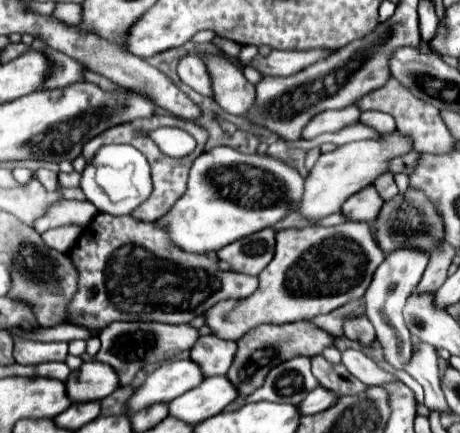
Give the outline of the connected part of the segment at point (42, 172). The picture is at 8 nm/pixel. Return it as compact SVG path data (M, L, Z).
M38 168L34 172L34 178L48 190L48 192L54 192L58 188L58 174L52 172L52 170L46 170L46 168Z

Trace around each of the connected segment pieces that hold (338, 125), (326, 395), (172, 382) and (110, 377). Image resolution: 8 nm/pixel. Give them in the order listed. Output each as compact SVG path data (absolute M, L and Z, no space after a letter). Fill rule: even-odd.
M348 106L344 110L326 110L324 114L318 114L316 118L312 118L312 122L308 122L308 126L302 132L304 140L312 140L324 132L336 132L342 130L344 126L356 124L360 120L360 108L358 106Z
M318 386L304 398L304 402L300 404L300 410L304 410L304 416L316 414L316 412L322 412L322 410L328 410L330 406L334 406L336 400L338 400L338 396L332 390Z
M172 360L164 362L158 370L154 370L140 390L128 402L128 412L136 412L148 408L156 402L170 402L184 392L196 388L204 380L202 368L192 360Z
M98 360L84 362L66 380L66 390L72 402L102 400L110 396L118 386L120 386L120 380L114 368Z

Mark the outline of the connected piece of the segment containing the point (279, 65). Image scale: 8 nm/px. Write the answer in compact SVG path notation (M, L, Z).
M316 48L316 50L302 50L302 52L276 52L272 50L268 54L268 58L256 56L252 60L252 66L262 72L262 74L270 74L270 76L292 76L316 62L320 62L322 58L328 58L334 50L328 48Z

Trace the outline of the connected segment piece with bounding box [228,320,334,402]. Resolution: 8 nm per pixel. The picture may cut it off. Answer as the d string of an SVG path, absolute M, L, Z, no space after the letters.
M296 320L290 324L260 324L252 328L254 332L244 334L238 340L238 352L236 358L228 370L228 378L232 378L232 384L240 390L240 398L236 402L242 402L252 390L260 388L264 384L266 374L272 370L272 366L278 366L280 362L286 362L296 356L308 356L314 358L322 354L326 346L334 342L334 336L322 328L318 328L312 320Z

